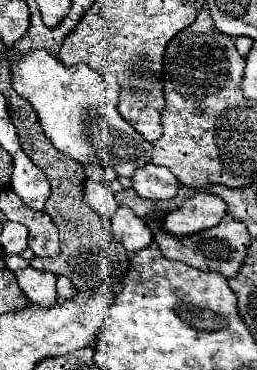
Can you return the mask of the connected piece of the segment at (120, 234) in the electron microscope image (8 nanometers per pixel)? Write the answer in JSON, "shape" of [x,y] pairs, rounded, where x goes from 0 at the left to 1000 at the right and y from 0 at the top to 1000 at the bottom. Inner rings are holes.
{"shape":[[[463,562],[432,589],[432,611],[455,611],[455,649],[502,676],[533,681],[580,670],[595,654],[595,627],[564,595],[518,578],[502,562]]]}

